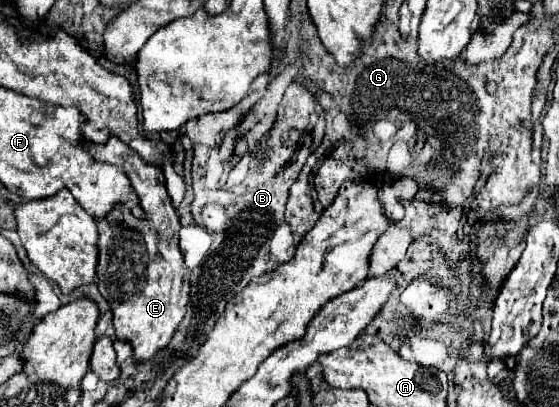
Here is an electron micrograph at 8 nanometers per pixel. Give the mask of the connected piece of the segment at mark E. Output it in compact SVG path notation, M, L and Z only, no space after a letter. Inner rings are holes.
M137 155L137 165L135 169L125 169L133 191L139 197L139 203L145 211L145 217L139 219L131 215L127 205L117 205L113 207L107 215L95 217L97 231L99 231L99 263L97 263L97 285L99 293L109 301L111 311L113 311L113 327L117 333L117 339L131 341L133 353L137 359L149 359L153 353L163 349L177 325L181 323L185 315L185 307L189 303L189 279L187 279L187 267L183 261L183 253L179 249L179 215L177 209L165 189L163 181L163 171L159 165L151 167L147 165L139 155Z

